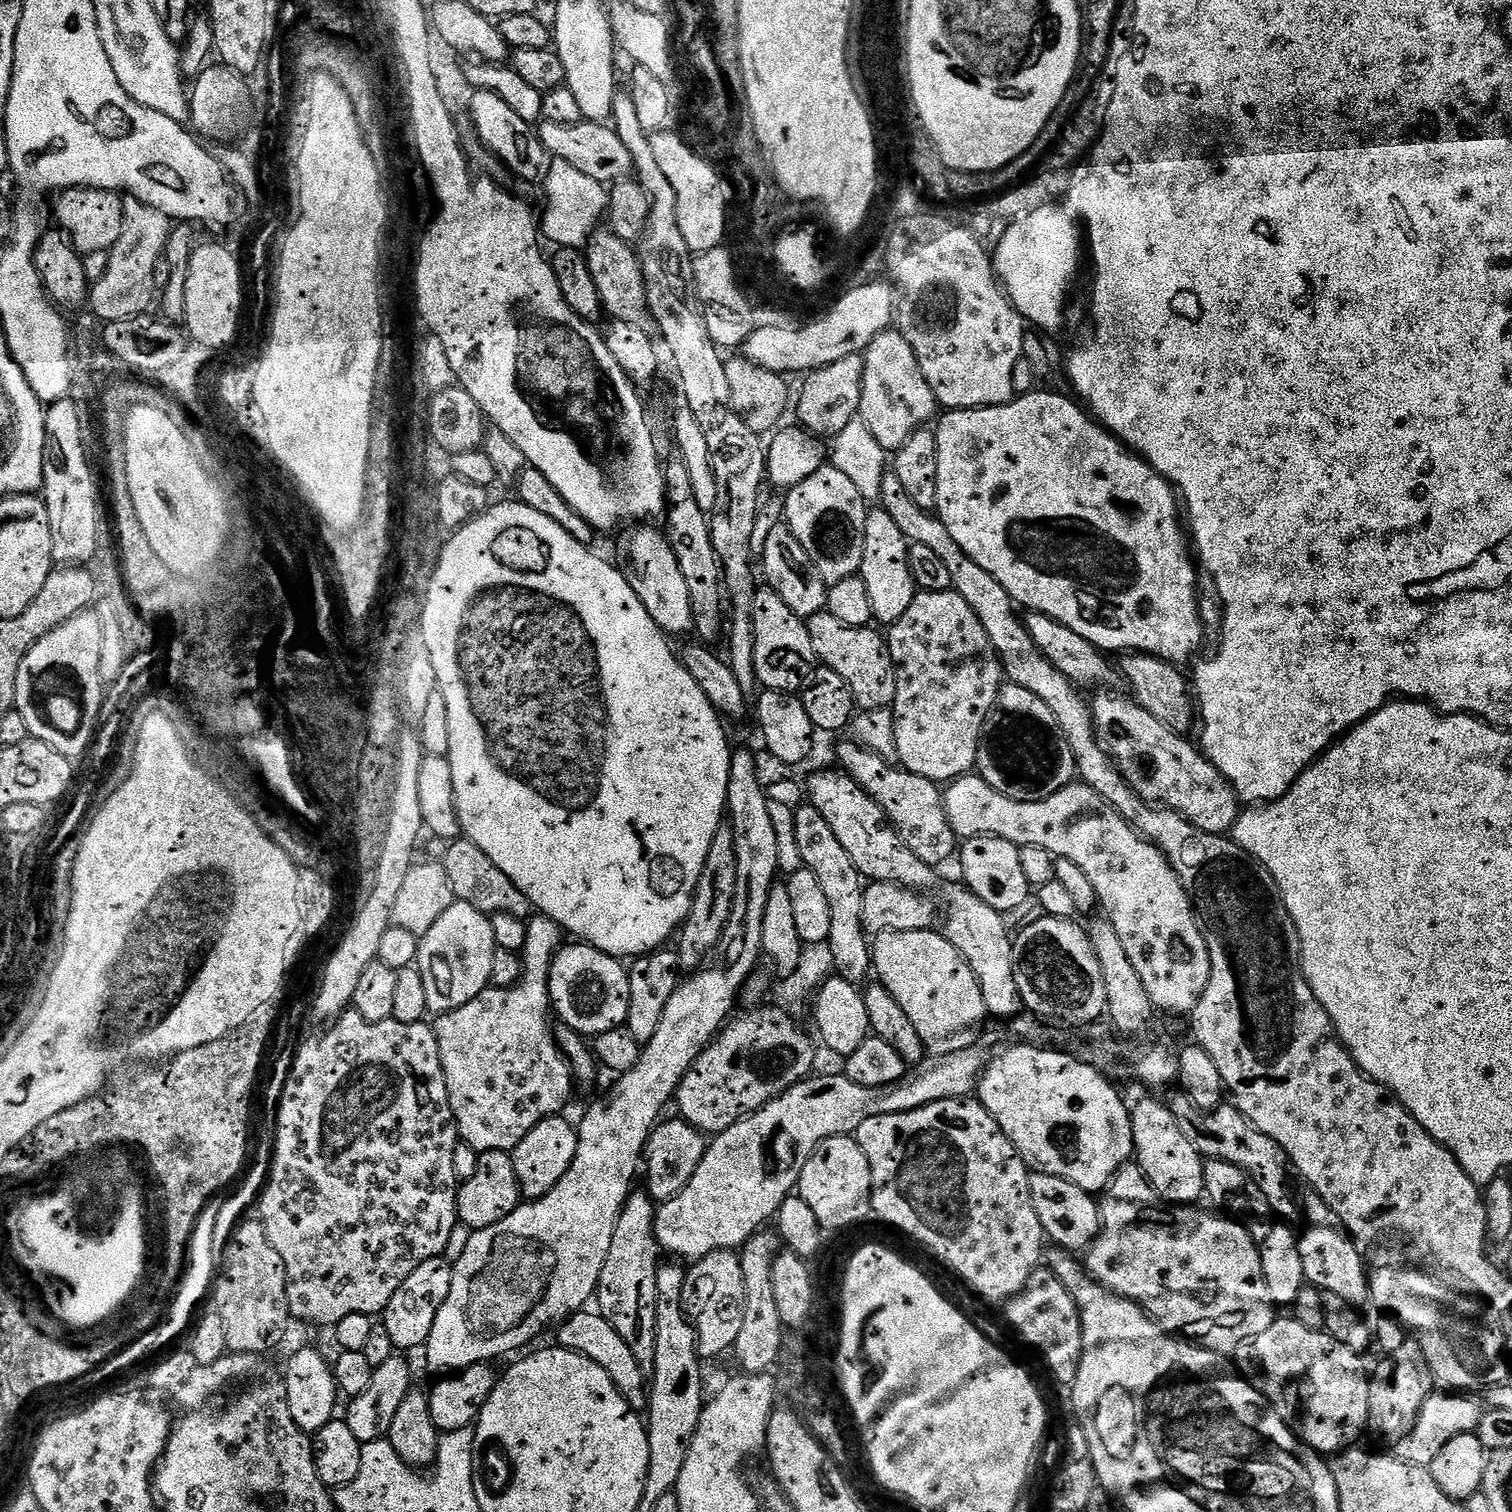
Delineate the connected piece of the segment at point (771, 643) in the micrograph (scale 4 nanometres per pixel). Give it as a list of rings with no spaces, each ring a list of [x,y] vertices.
[[[757,587],[752,607],[752,625],[754,626],[754,666],[757,681],[765,689],[773,692],[799,693],[804,683],[810,678],[818,661],[814,642],[810,642],[808,625],[773,588]]]

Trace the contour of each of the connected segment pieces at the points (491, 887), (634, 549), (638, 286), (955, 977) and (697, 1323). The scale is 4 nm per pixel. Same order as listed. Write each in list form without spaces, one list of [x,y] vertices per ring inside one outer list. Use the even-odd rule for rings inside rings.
[[[457,838],[445,848],[448,849],[444,852],[442,863],[446,875],[450,877],[457,900],[466,902],[485,914],[497,912],[510,914],[523,921],[529,919],[533,906],[526,898],[526,894],[518,890],[518,886],[514,886],[514,882],[510,882],[510,878],[506,878],[506,874],[502,874],[502,870],[498,870],[498,866],[494,866],[490,858],[486,858],[484,851],[474,846],[474,842],[470,842],[467,838]]]
[[[628,526],[619,533],[620,541],[616,544],[614,563],[621,574],[630,582],[630,590],[638,594],[638,602],[646,606],[646,614],[654,618],[657,628],[661,628],[669,637],[675,638],[683,632],[691,633],[692,607],[690,606],[690,589],[686,587],[686,578],[667,535],[652,526]]]
[[[597,230],[588,238],[586,255],[590,274],[594,274],[594,282],[598,286],[598,294],[602,294],[605,313],[611,319],[622,322],[644,324],[649,319],[648,299],[646,298],[646,282],[642,274],[640,258],[635,247],[627,243],[625,237],[614,230]]]
[[[939,931],[927,932],[881,932],[871,941],[872,962],[880,968],[879,983],[894,994],[898,1006],[906,1010],[910,1022],[918,1026],[918,1038],[922,1038],[925,1053],[937,1056],[938,1054],[954,1054],[954,1050],[966,1050],[966,1046],[977,1043],[981,1039],[984,1020],[988,1016],[986,1002],[982,1002],[982,990],[974,970],[962,958],[946,937]]]
[[[735,1251],[711,1252],[695,1261],[687,1269],[682,1290],[682,1306],[688,1315],[688,1321],[696,1331],[696,1346],[701,1357],[720,1356],[731,1349],[738,1338],[738,1330],[742,1330],[742,1314],[746,1306],[746,1282],[742,1278],[740,1257]]]

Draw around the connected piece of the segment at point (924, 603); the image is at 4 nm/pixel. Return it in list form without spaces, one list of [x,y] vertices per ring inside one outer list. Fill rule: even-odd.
[[[954,590],[946,592],[917,591],[914,602],[910,602],[910,606],[906,609],[906,614],[902,614],[902,618],[898,618],[898,622],[894,622],[887,629],[886,639],[888,649],[892,655],[892,661],[896,667],[896,693],[894,694],[894,702],[892,703],[891,710],[892,721],[894,722],[896,760],[898,761],[899,767],[910,774],[918,774],[922,778],[930,778],[934,783],[941,786],[957,780],[959,776],[969,775],[976,768],[980,737],[984,734],[988,718],[992,714],[992,708],[996,705],[996,699],[998,698],[1000,689],[1006,683],[1004,668],[1000,664],[999,657],[996,656],[996,650],[986,634],[985,627],[982,626],[982,622],[978,622],[978,614],[974,614],[974,610],[970,610],[970,602],[966,602],[966,598],[962,598]]]

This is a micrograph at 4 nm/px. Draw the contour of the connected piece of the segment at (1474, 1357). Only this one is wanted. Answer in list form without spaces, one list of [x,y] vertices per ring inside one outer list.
[[[1380,1268],[1371,1273],[1370,1283],[1371,1303],[1377,1304],[1381,1313],[1396,1317],[1409,1333],[1415,1334],[1437,1385],[1448,1390],[1491,1390],[1509,1379],[1508,1364],[1504,1361],[1504,1327],[1487,1300],[1477,1298],[1471,1291],[1459,1292],[1450,1281],[1432,1272],[1419,1272],[1416,1268]]]

